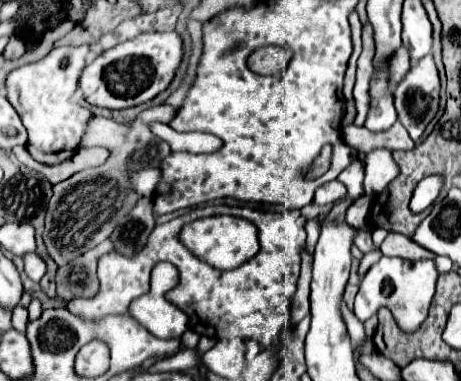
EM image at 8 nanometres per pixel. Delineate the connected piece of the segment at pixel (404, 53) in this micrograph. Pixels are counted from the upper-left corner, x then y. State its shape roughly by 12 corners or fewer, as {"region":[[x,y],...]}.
{"region":[[405,47],[393,53],[389,73],[393,73],[393,87],[411,69],[409,51]]}

